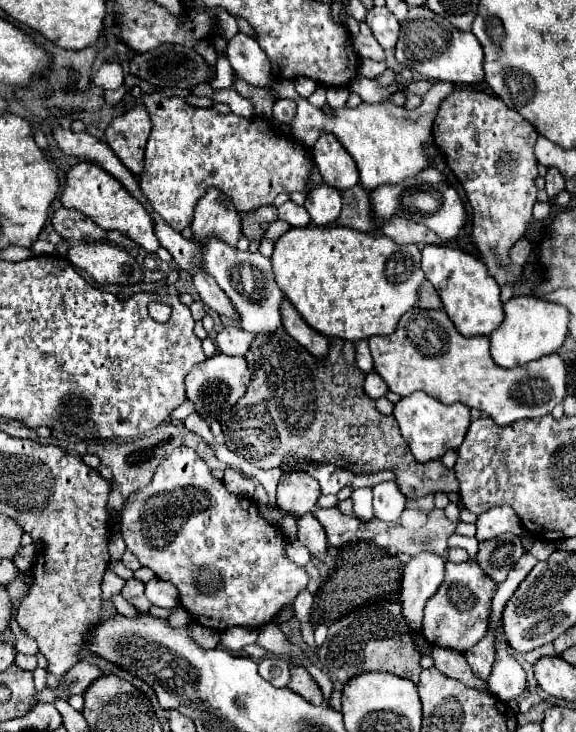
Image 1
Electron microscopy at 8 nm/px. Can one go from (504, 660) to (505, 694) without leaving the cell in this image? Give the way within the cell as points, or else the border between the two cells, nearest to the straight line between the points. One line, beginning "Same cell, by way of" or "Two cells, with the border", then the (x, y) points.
Same cell, by way of (501, 677)

